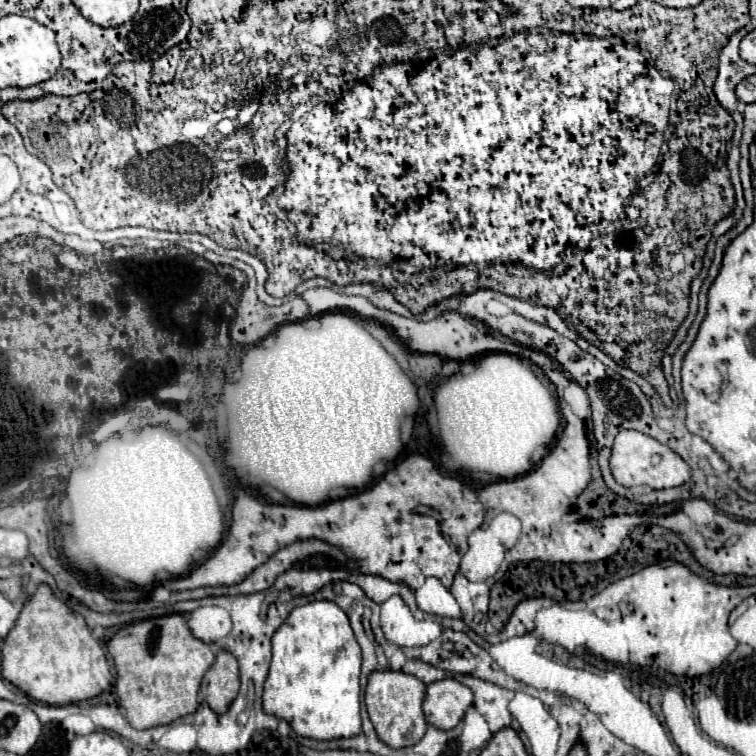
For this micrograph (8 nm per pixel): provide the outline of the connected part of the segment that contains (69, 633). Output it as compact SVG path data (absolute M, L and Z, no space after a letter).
M40 584L36 594L26 600L14 628L8 632L4 640L2 676L14 686L18 686L22 692L26 692L30 698L42 704L70 704L70 702L94 698L96 694L104 692L112 680L100 640L92 636L90 628L86 626L84 618L78 612L70 610L60 598L54 596L48 584Z

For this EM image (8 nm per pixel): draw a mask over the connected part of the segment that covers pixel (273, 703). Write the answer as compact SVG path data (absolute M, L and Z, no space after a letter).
M318 600L294 608L286 622L272 636L272 662L264 684L264 710L284 718L292 730L304 738L332 740L360 734L360 644L350 628L346 612L330 602Z

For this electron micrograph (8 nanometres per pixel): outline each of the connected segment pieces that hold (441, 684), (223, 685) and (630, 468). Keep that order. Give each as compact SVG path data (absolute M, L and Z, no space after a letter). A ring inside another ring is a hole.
M444 678L426 686L422 710L430 724L450 730L460 722L470 704L472 690L454 678Z
M218 650L216 662L204 674L200 684L204 700L210 704L214 712L224 712L228 704L236 698L238 686L240 686L240 680L238 680L236 658L226 650Z
M624 430L616 436L614 446L612 446L612 456L610 456L610 468L612 468L612 476L622 486L646 484L654 490L686 484L692 476L692 468L686 460L682 460L682 456L678 456L670 446L638 430Z

